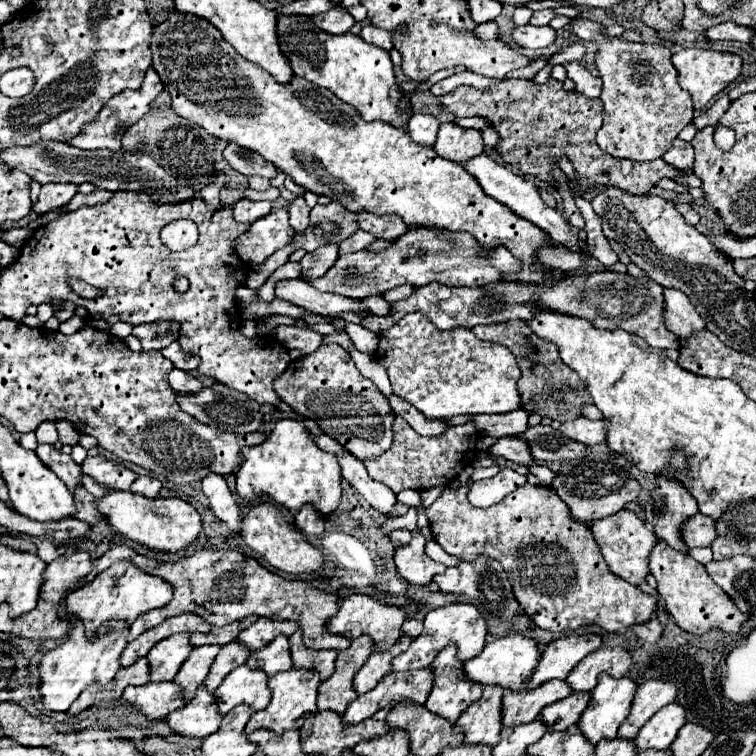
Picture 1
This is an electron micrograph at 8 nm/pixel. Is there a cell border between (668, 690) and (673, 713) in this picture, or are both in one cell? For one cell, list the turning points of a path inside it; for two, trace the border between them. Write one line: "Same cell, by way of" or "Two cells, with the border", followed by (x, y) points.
Two cells, with the border (635, 739), (641, 728), (644, 728), (644, 725), (658, 711), (661, 711), (661, 708), (676, 701)

